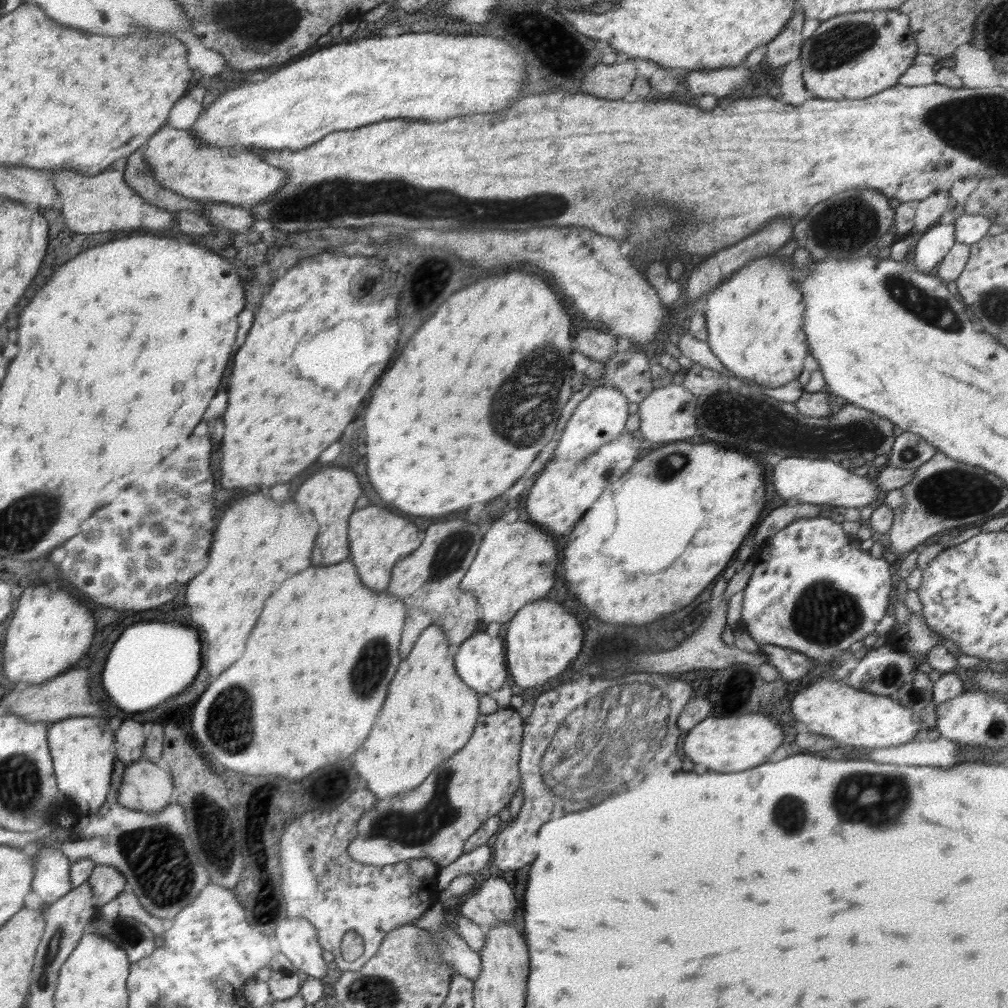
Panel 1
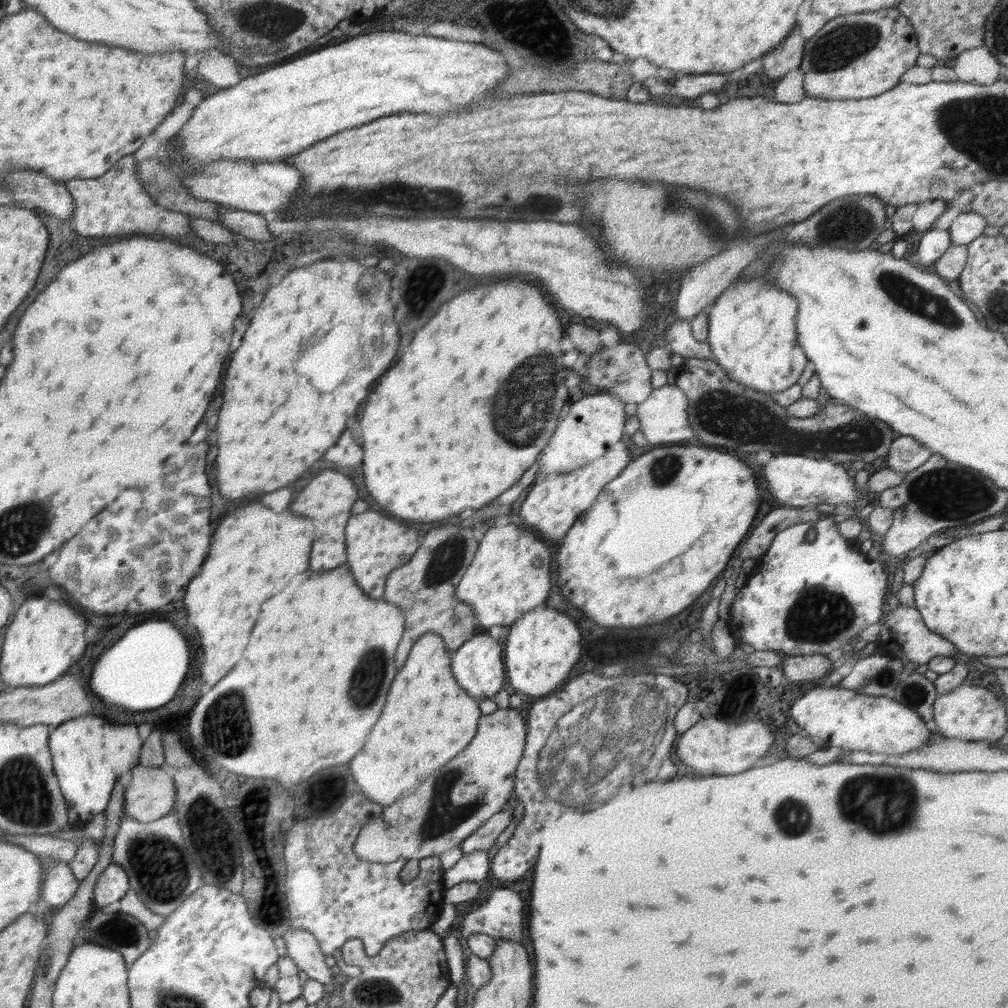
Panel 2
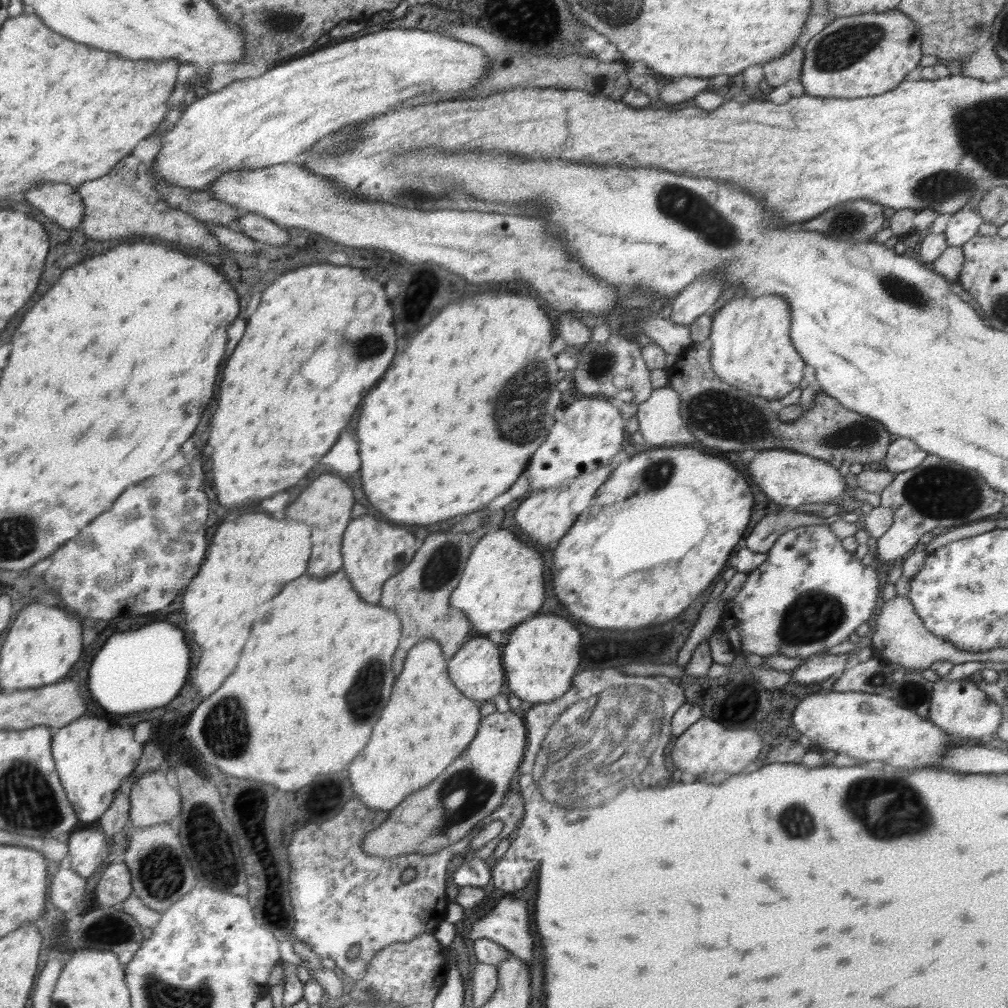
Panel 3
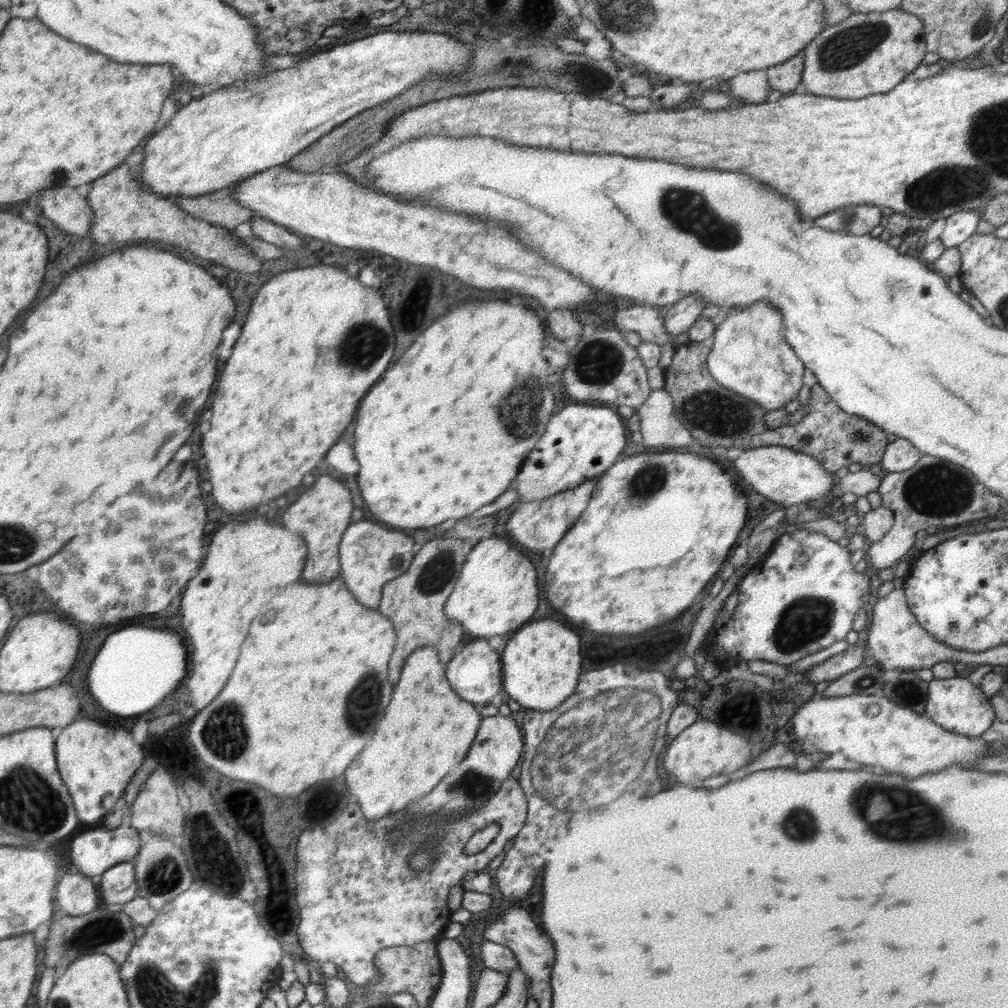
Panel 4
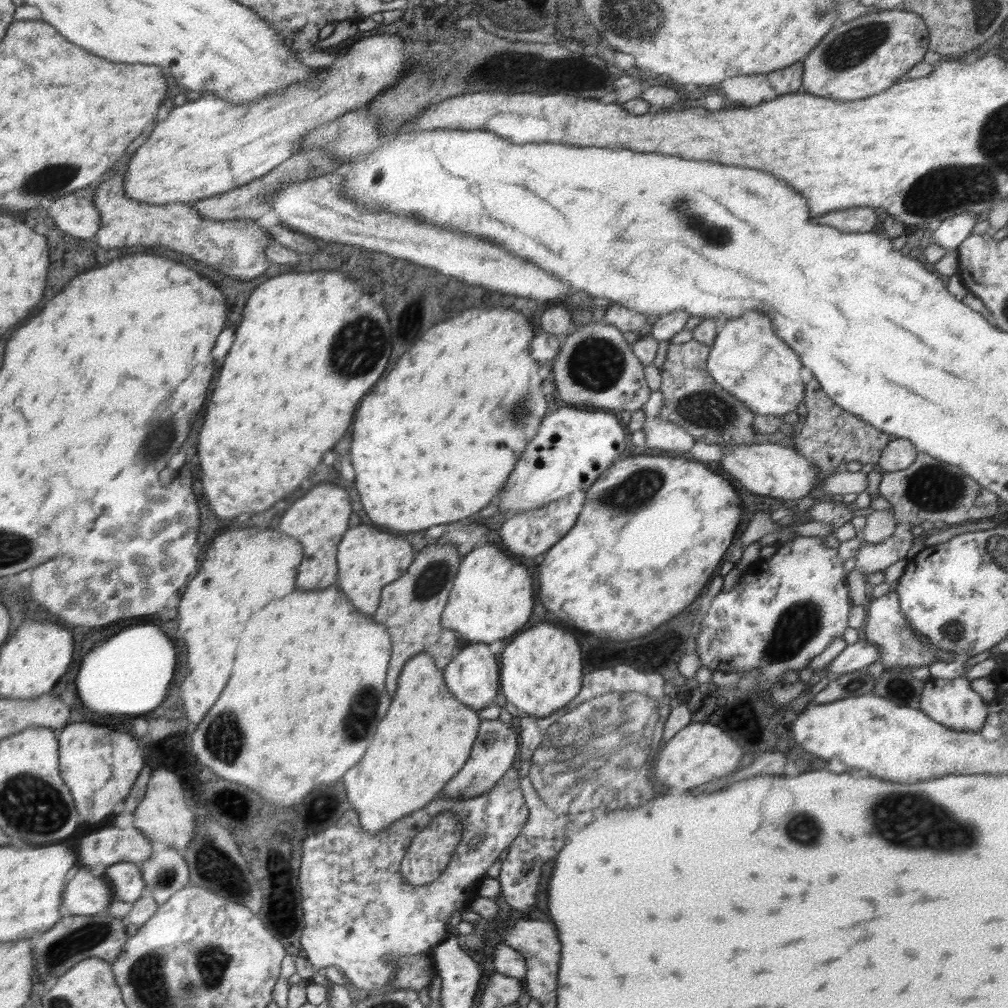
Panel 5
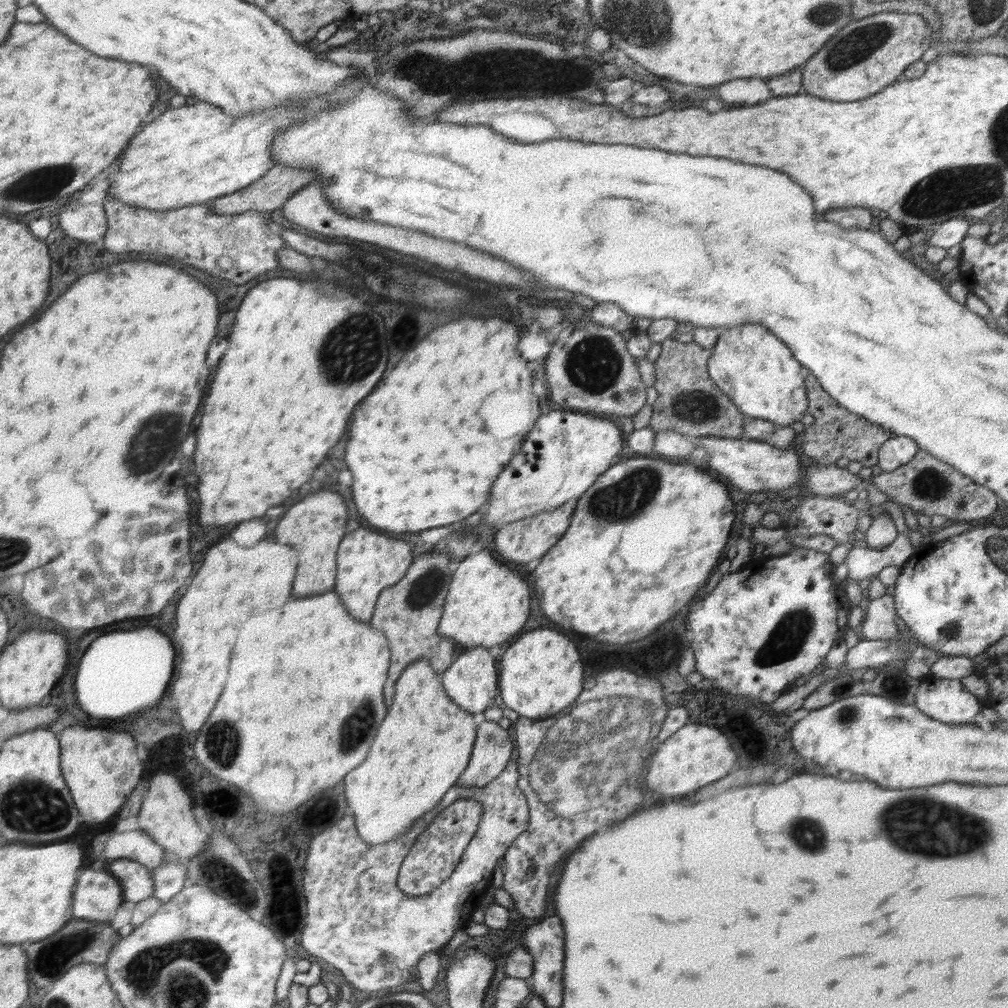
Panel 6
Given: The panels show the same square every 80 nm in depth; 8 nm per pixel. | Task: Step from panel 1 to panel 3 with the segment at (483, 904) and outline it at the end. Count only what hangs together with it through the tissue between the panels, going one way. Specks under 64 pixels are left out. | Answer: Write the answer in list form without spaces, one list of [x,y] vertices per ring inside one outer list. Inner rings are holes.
[[[512,893],[505,895],[499,902],[496,902],[496,906],[491,908],[490,912],[472,924],[472,928],[466,932],[467,940],[475,941],[479,938],[489,938],[507,948],[510,953],[515,954],[521,961],[530,966],[534,960],[534,950],[536,950],[534,940],[536,938],[533,938],[530,933],[530,916],[524,902],[524,899],[519,899]]]

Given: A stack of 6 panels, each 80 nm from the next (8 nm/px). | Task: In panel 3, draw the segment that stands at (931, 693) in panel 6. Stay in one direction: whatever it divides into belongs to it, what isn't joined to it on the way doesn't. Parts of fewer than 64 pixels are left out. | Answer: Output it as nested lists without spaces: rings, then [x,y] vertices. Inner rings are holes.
[[[936,678],[930,702],[928,720],[948,734],[961,738],[992,738],[1004,719],[1001,706],[990,699],[976,683],[972,683],[966,678],[960,680]]]

